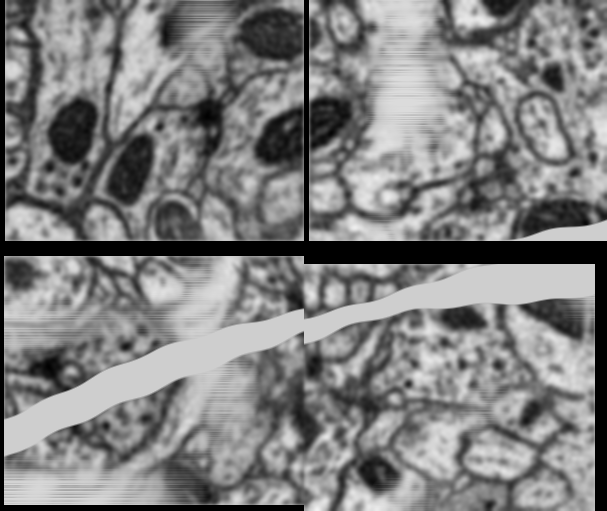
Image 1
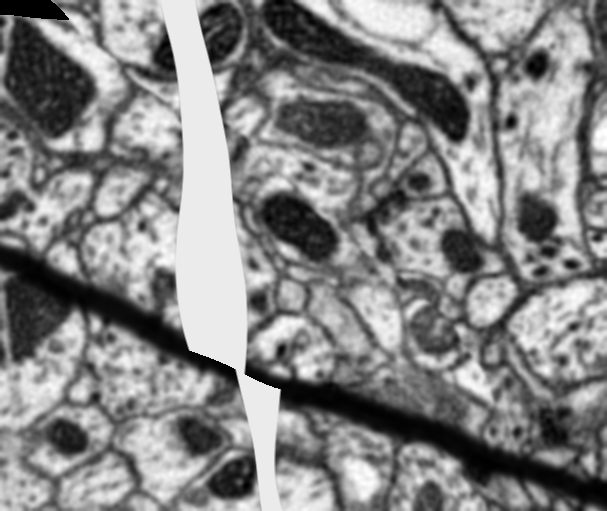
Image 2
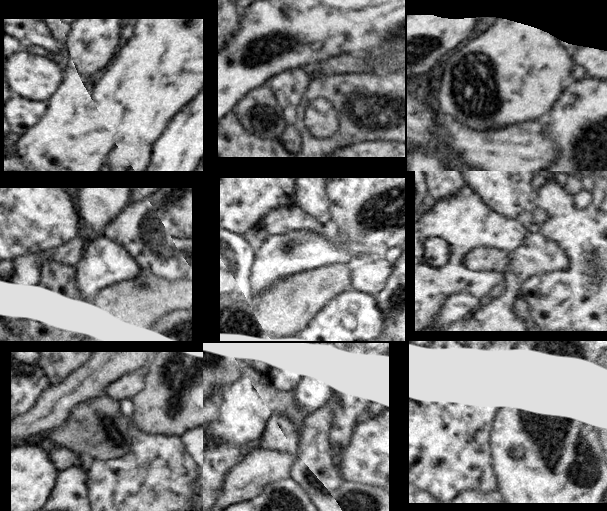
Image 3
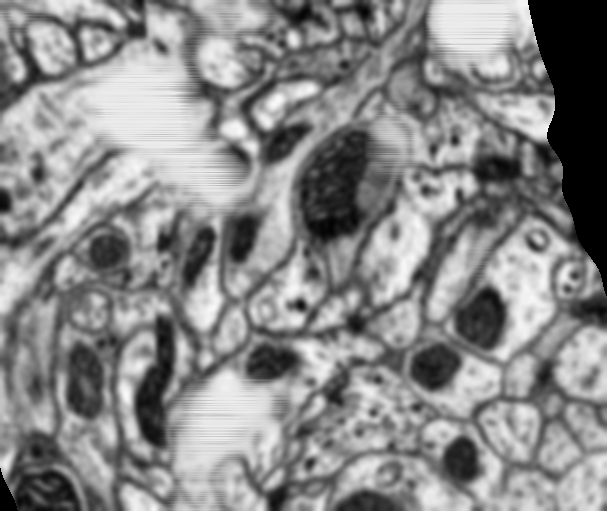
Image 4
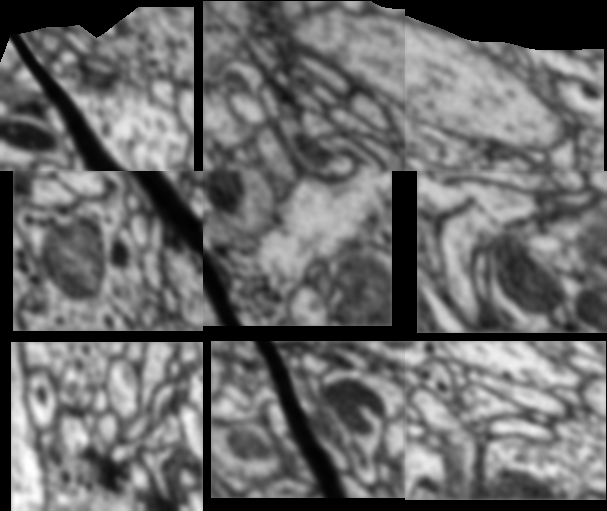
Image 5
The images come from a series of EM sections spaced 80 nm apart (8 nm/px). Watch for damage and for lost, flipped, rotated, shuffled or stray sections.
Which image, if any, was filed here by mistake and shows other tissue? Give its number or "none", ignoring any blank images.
5

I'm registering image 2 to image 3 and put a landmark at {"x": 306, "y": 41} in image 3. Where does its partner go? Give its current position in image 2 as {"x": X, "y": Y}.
{"x": 413, "y": 82}

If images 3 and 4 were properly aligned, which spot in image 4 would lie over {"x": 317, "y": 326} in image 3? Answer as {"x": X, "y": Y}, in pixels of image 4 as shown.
{"x": 284, "y": 275}

